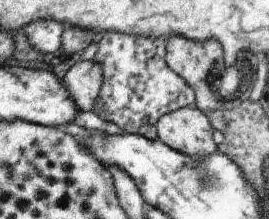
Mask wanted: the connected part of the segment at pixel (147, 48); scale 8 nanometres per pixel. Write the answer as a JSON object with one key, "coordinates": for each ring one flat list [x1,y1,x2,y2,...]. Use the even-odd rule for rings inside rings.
{"coordinates":[[109,32,101,40,99,52,93,58,105,66,105,84,93,112,101,120,117,124,127,134,139,134,145,124,157,126,163,116,169,116,181,108,195,108,195,88,169,66,167,56,167,38]]}

